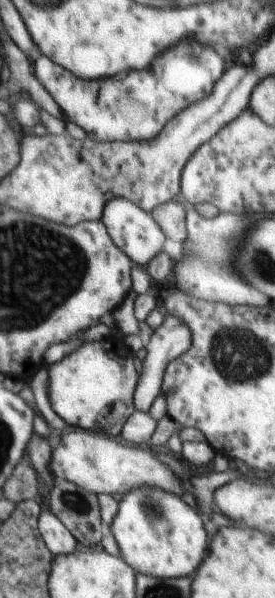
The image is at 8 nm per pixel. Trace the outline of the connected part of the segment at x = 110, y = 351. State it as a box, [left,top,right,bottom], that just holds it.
[47,339,136,438]

